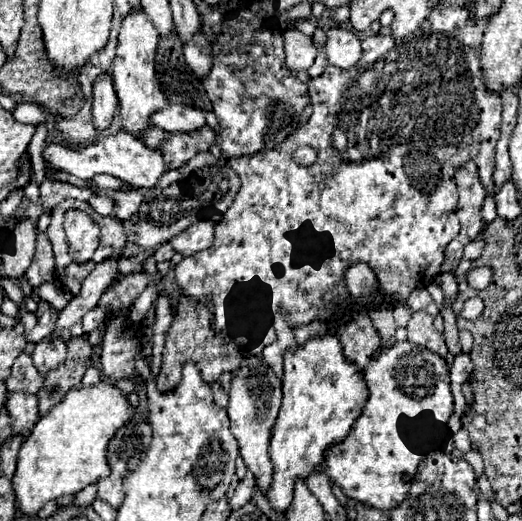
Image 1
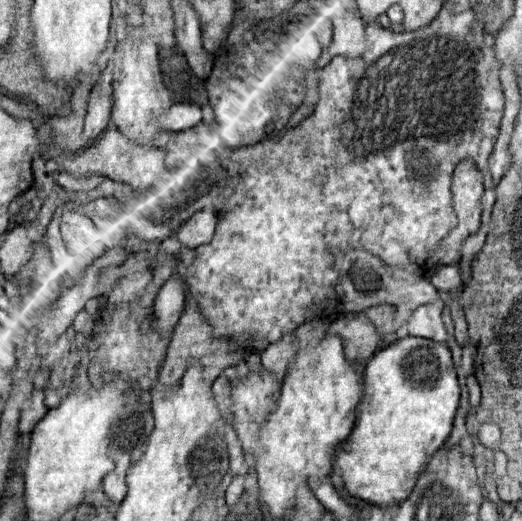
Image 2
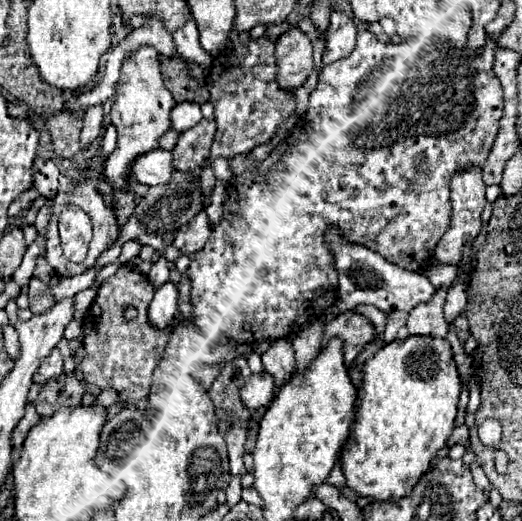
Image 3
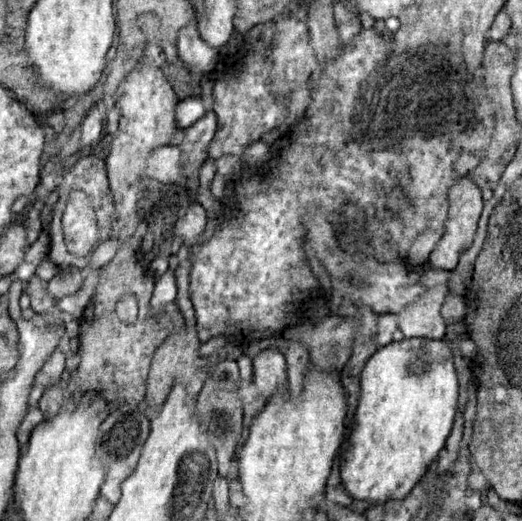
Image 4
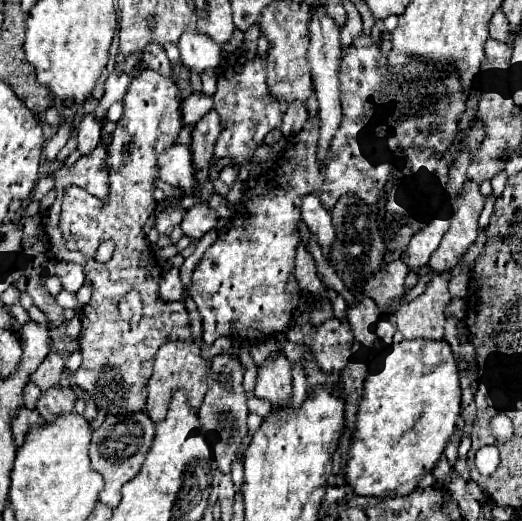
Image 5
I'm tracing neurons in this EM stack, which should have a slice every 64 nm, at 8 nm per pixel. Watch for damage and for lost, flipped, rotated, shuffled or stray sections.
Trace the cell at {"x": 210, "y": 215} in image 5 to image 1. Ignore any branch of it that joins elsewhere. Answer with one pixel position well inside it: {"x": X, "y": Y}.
{"x": 199, "y": 237}

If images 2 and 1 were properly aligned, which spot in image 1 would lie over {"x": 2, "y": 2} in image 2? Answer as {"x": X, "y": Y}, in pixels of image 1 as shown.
{"x": 6, "y": 7}

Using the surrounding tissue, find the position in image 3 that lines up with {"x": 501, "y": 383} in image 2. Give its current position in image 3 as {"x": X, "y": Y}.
{"x": 502, "y": 382}

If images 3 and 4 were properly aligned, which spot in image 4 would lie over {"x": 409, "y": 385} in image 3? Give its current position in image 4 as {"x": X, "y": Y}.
{"x": 405, "y": 388}

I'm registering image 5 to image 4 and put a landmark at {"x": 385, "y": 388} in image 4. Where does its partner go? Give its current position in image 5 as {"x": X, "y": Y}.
{"x": 386, "y": 389}

